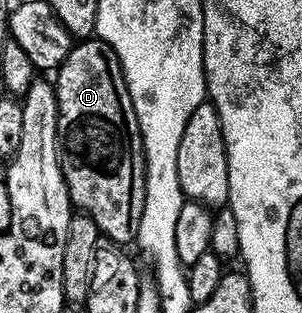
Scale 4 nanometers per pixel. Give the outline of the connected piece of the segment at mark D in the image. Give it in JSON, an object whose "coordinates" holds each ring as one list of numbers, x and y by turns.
{"coordinates":[[80,40,72,47,65,62,59,65,53,83,59,115,55,131,55,142,59,145,59,170,63,173,72,205,91,216,110,243,127,246,139,235,141,210,145,206,145,166,141,130,137,126,137,114,129,98,121,62,104,40]]}

